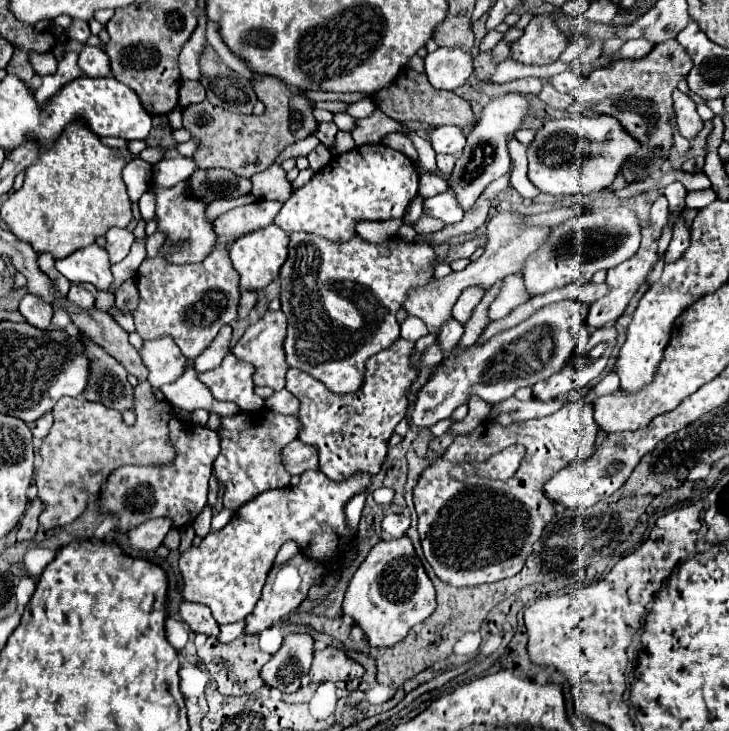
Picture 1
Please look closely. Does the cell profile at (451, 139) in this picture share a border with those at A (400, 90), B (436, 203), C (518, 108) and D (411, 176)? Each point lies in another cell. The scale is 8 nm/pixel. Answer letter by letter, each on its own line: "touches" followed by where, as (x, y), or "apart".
A: touches (452, 125)
B: apart
C: touches (463, 147)
D: apart

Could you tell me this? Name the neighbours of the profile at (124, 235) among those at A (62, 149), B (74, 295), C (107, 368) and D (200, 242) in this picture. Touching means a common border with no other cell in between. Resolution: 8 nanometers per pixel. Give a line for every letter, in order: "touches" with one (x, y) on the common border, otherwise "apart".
A: touches (114, 226)
B: apart
C: apart
D: apart

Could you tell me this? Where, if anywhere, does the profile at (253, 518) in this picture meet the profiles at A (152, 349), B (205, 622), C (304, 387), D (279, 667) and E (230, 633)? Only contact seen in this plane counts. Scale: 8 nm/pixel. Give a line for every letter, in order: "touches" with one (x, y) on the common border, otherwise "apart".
A: apart
B: touches (207, 607)
C: touches (346, 477)
D: apart
E: touches (231, 622)

